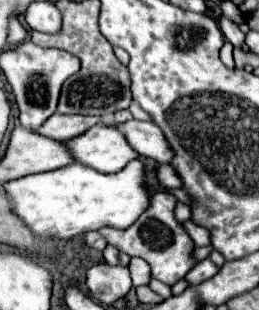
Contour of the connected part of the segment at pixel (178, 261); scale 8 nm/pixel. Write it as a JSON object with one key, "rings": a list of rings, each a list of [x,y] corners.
{"rings":[[[159,192],[151,200],[151,208],[139,216],[139,220],[127,228],[127,230],[115,230],[115,228],[101,228],[99,232],[105,236],[105,240],[115,246],[117,250],[129,254],[129,256],[139,256],[143,258],[151,270],[153,278],[161,280],[169,286],[173,286],[177,280],[185,278],[185,274],[197,264],[193,258],[193,240],[189,238],[187,230],[183,224],[175,218],[175,204],[177,198],[171,192]]]}

